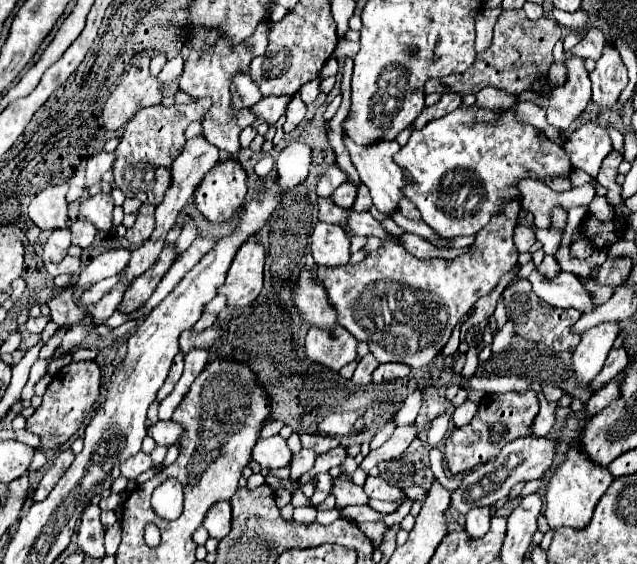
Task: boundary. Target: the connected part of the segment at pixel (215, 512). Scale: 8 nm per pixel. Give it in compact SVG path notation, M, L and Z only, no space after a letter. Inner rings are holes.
M219 501L215 503L203 521L203 527L209 531L211 537L223 539L231 531L231 503L229 501Z

